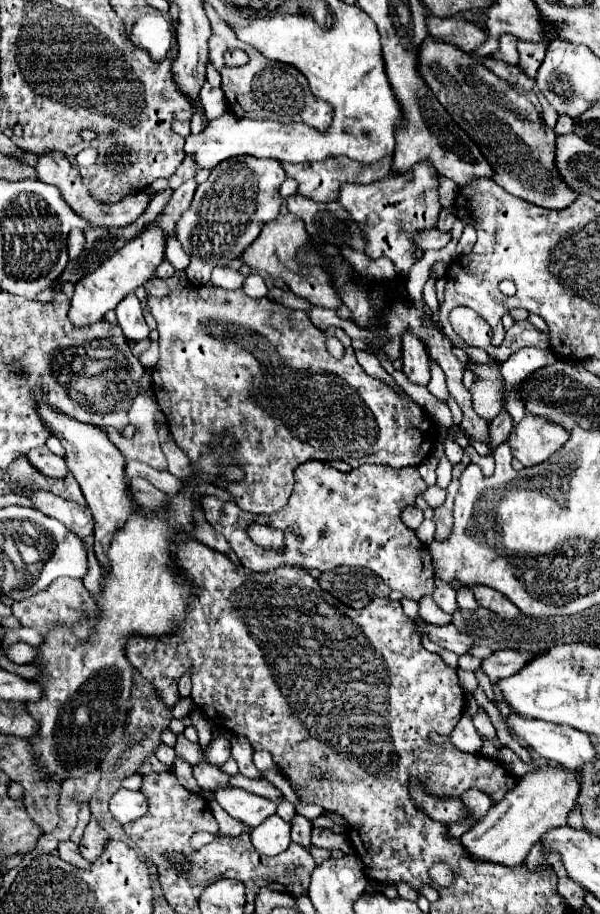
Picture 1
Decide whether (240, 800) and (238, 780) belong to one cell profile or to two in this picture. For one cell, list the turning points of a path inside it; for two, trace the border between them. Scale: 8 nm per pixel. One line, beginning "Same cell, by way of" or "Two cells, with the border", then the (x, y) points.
Two cells, with the border (230, 786), (235, 786), (244, 789), (249, 793), (260, 795), (261, 797), (264, 797), (265, 799), (269, 799), (269, 801), (276, 803), (277, 806)

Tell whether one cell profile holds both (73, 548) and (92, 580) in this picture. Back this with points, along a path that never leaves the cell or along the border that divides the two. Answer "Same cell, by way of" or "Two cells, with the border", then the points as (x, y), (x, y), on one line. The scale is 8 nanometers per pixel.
Two cells, with the border (82, 579), (87, 574), (88, 569), (88, 557), (86, 554), (85, 546), (83, 545), (83, 540)

